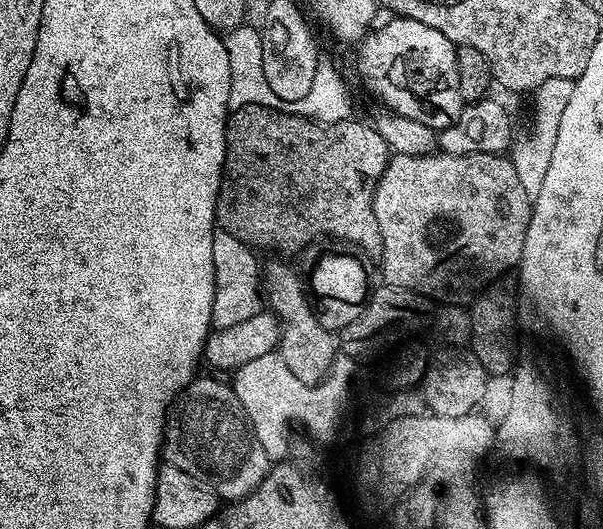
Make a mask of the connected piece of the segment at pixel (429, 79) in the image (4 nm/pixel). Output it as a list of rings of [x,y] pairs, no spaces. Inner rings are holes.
[[[398,16],[388,17],[384,26],[376,25],[358,43],[359,74],[363,82],[384,102],[388,111],[421,120],[438,132],[461,116],[465,105],[457,88],[456,45],[437,28]]]

